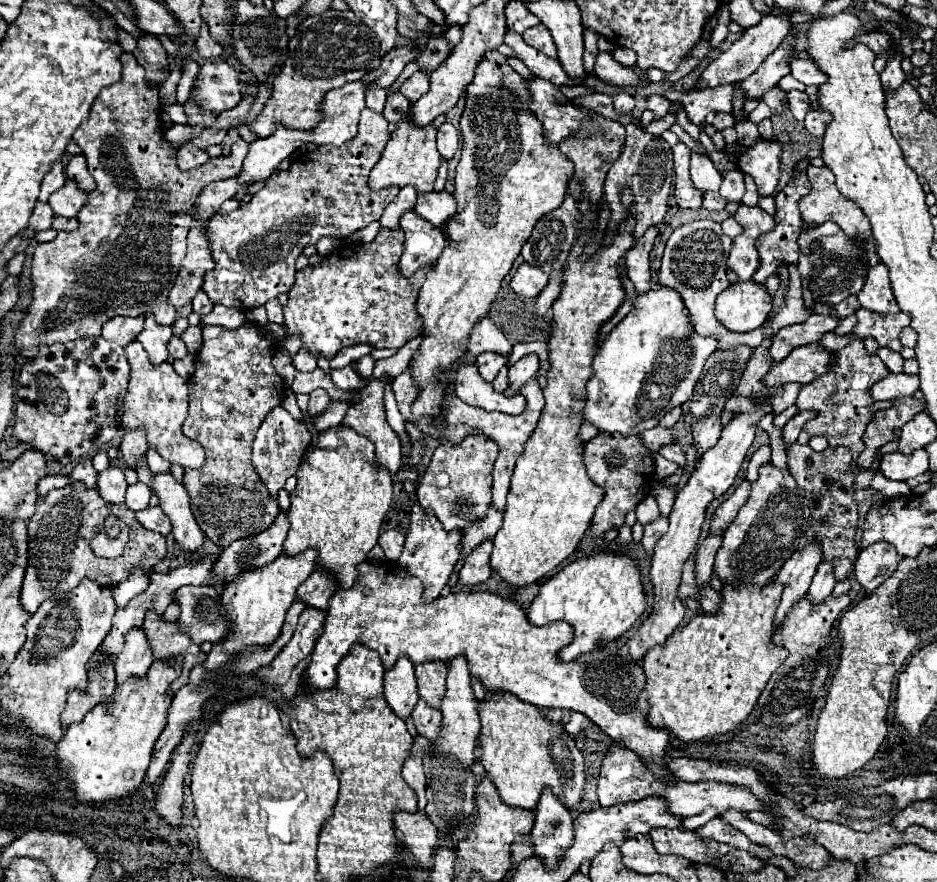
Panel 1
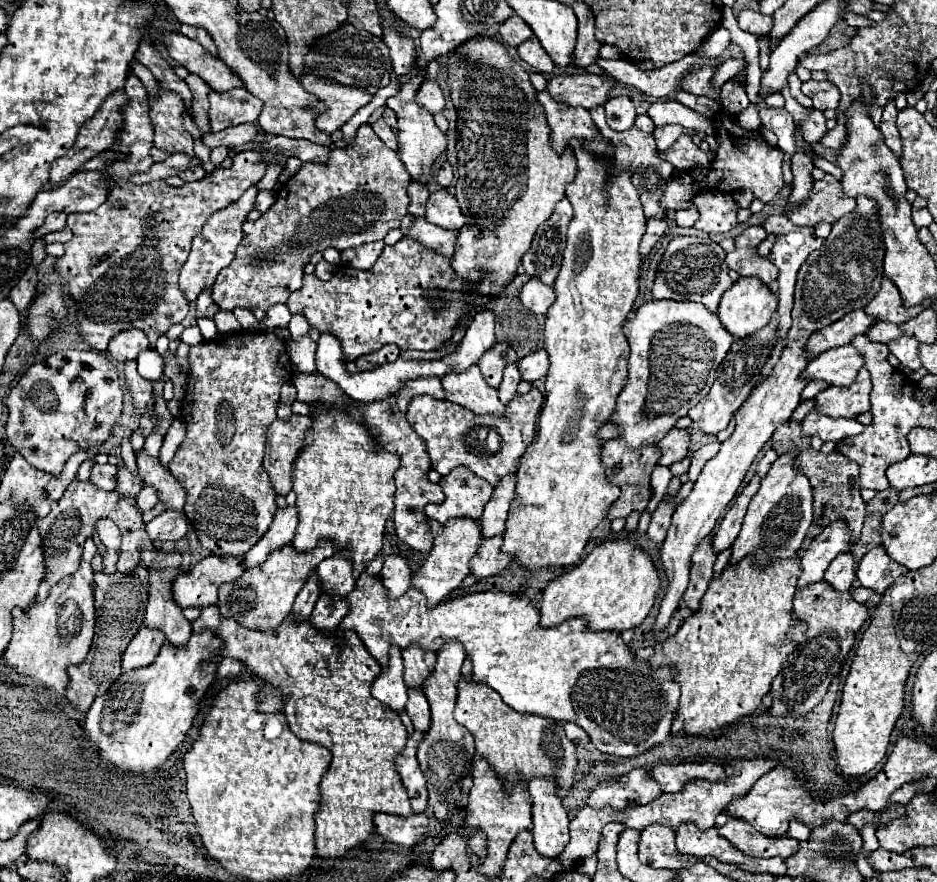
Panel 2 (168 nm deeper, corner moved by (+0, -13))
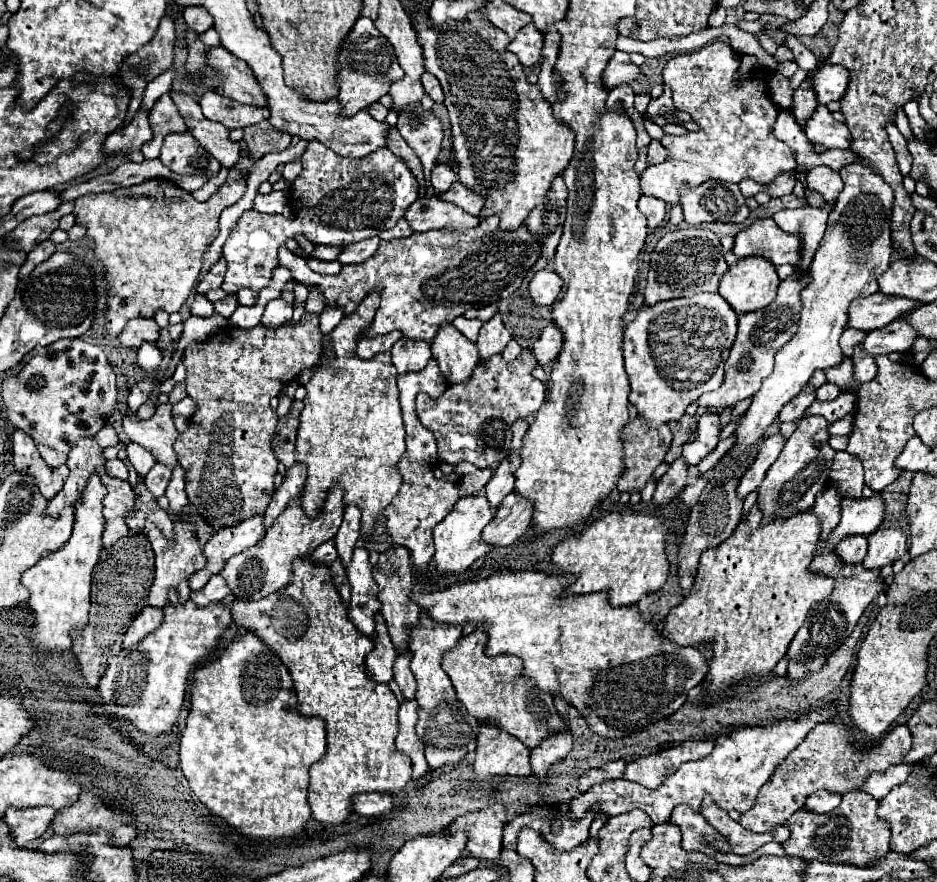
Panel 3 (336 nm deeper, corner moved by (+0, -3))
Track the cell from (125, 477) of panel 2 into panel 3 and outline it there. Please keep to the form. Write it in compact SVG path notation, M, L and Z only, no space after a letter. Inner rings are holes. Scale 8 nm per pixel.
M129 443L125 451L127 451L129 463L135 467L135 471L141 477L145 477L149 473L149 469L155 465L155 459L153 459L151 451L145 449L145 447L141 447L141 445L137 445L137 443Z

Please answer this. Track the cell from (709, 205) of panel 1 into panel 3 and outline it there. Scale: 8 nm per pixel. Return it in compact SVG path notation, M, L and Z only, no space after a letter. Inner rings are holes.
M709 179L695 189L681 187L679 205L683 219L689 225L707 221L743 223L749 217L749 207L735 183L721 183Z

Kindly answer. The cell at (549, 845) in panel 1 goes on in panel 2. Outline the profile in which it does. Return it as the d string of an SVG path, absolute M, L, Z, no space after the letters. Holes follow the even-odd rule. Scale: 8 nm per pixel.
M531 779L529 793L533 801L531 833L535 839L535 849L545 857L555 859L569 843L567 811L555 793L553 779Z

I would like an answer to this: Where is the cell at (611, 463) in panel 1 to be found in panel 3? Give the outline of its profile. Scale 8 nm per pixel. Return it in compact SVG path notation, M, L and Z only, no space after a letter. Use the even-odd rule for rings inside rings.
M641 417L629 421L621 431L625 469L617 481L619 491L641 491L653 469L663 463L665 453L669 451L671 431L667 425L649 427Z

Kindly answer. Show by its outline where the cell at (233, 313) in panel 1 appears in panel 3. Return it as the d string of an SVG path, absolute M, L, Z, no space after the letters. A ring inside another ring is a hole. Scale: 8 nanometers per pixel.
M227 295L225 299L221 299L221 301L215 301L215 311L219 313L219 315L223 315L223 317L231 317L233 315L233 311L239 307L239 303L237 303L237 295Z

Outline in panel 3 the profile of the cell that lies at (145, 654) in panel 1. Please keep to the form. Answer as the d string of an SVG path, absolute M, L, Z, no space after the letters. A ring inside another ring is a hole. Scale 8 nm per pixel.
M151 605L143 607L139 615L133 619L133 623L129 625L123 637L123 647L133 647L135 643L139 643L143 637L153 633L161 625L161 621L163 621L163 609Z

